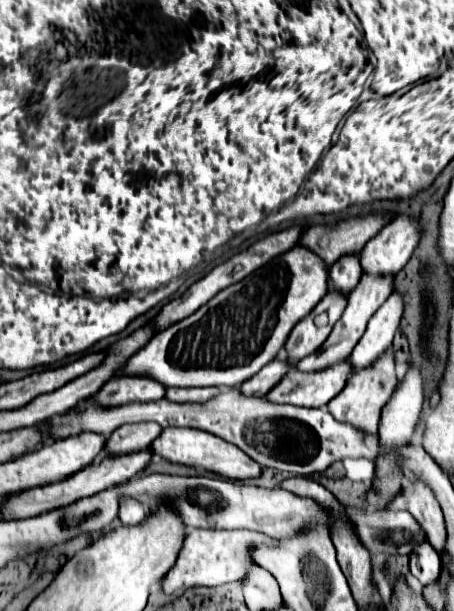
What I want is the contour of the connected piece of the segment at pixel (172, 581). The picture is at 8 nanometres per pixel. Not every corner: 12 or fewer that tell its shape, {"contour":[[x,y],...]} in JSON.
{"contour":[[188,529],[162,593],[240,581],[256,531]]}

